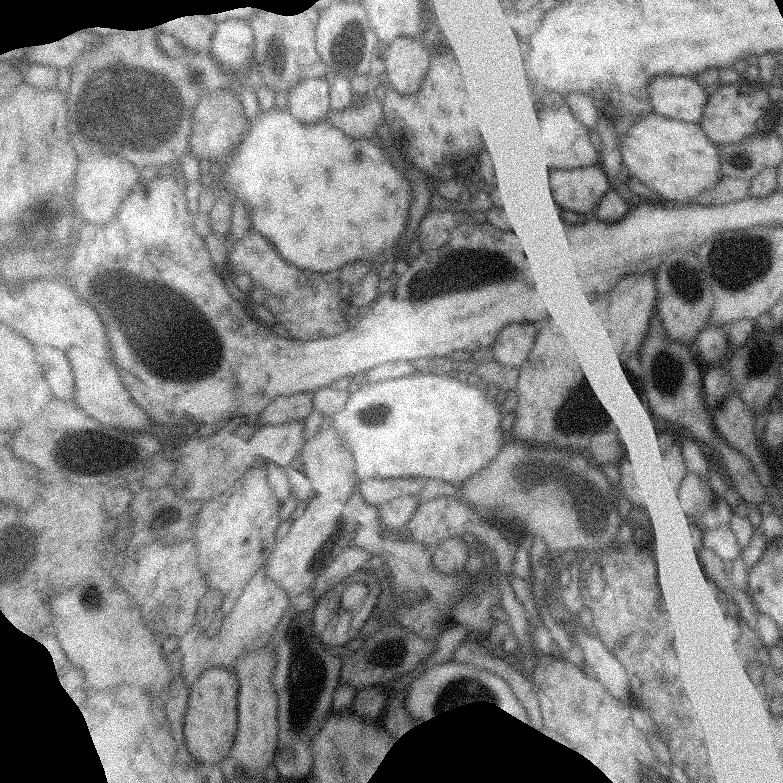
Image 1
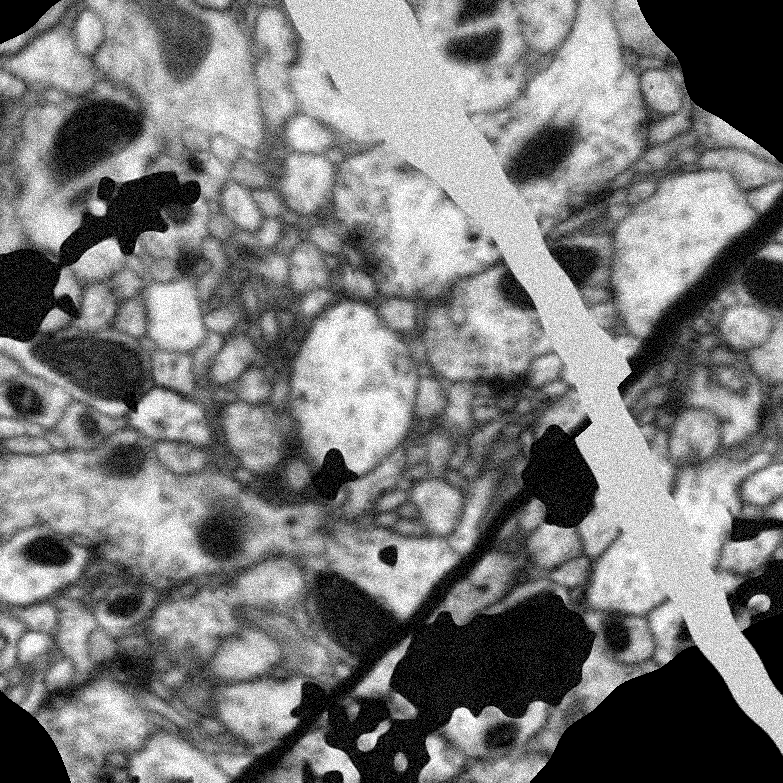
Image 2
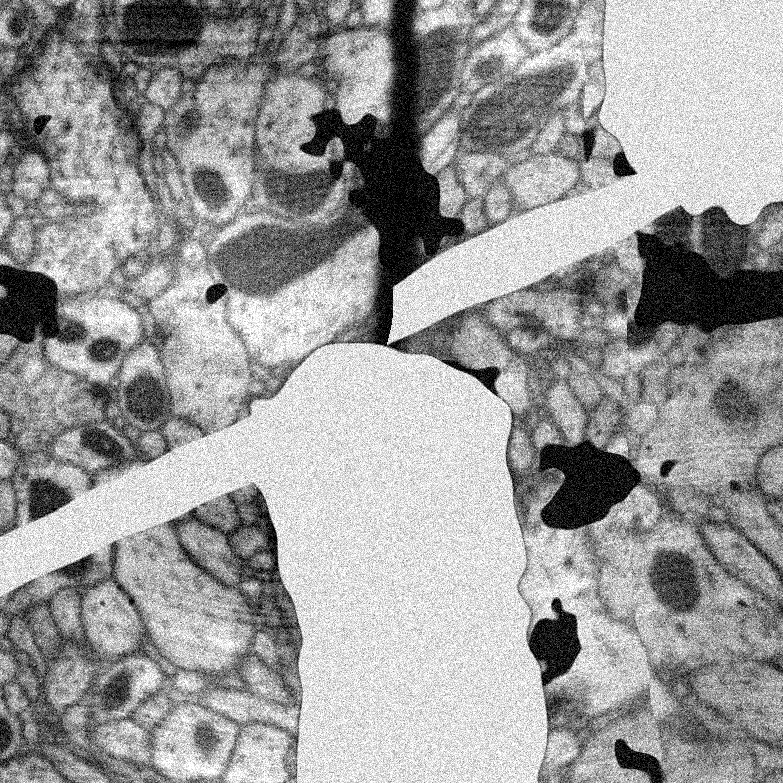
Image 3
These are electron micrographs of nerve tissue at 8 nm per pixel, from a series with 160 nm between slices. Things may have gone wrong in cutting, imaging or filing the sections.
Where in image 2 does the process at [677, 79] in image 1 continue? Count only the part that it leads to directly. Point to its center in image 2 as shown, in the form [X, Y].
[752, 545]

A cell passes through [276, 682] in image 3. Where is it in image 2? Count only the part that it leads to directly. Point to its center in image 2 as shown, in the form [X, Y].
[697, 439]

